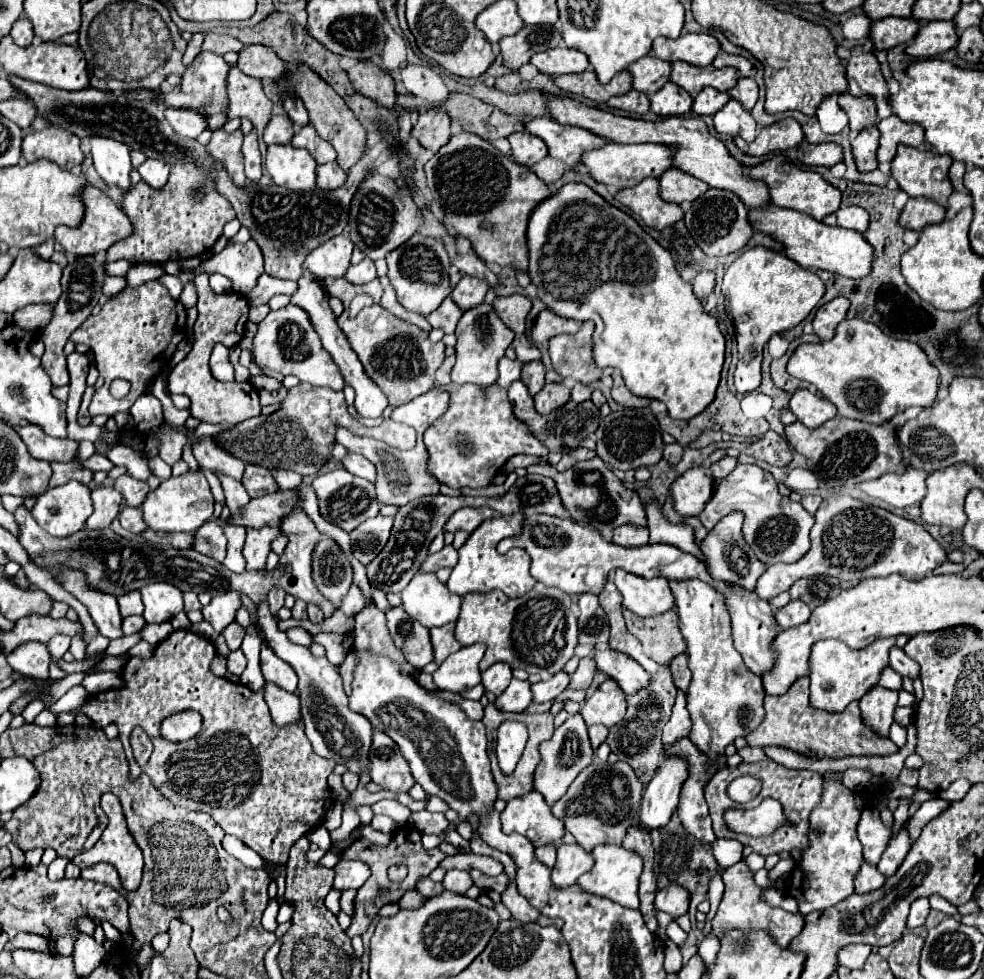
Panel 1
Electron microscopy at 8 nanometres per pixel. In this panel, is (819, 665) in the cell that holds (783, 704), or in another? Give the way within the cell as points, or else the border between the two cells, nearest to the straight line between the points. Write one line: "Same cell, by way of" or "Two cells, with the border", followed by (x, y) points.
Two cells, with the border (809, 676), (809, 702), (813, 708), (830, 713), (841, 713), (852, 701), (859, 700)

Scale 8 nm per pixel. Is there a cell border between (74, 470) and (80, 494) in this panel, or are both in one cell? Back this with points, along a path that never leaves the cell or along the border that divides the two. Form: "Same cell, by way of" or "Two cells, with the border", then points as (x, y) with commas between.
Two cells, with the border (48, 488), (59, 487), (60, 485), (68, 484), (68, 481), (73, 480), (79, 481), (81, 484), (90, 486)

